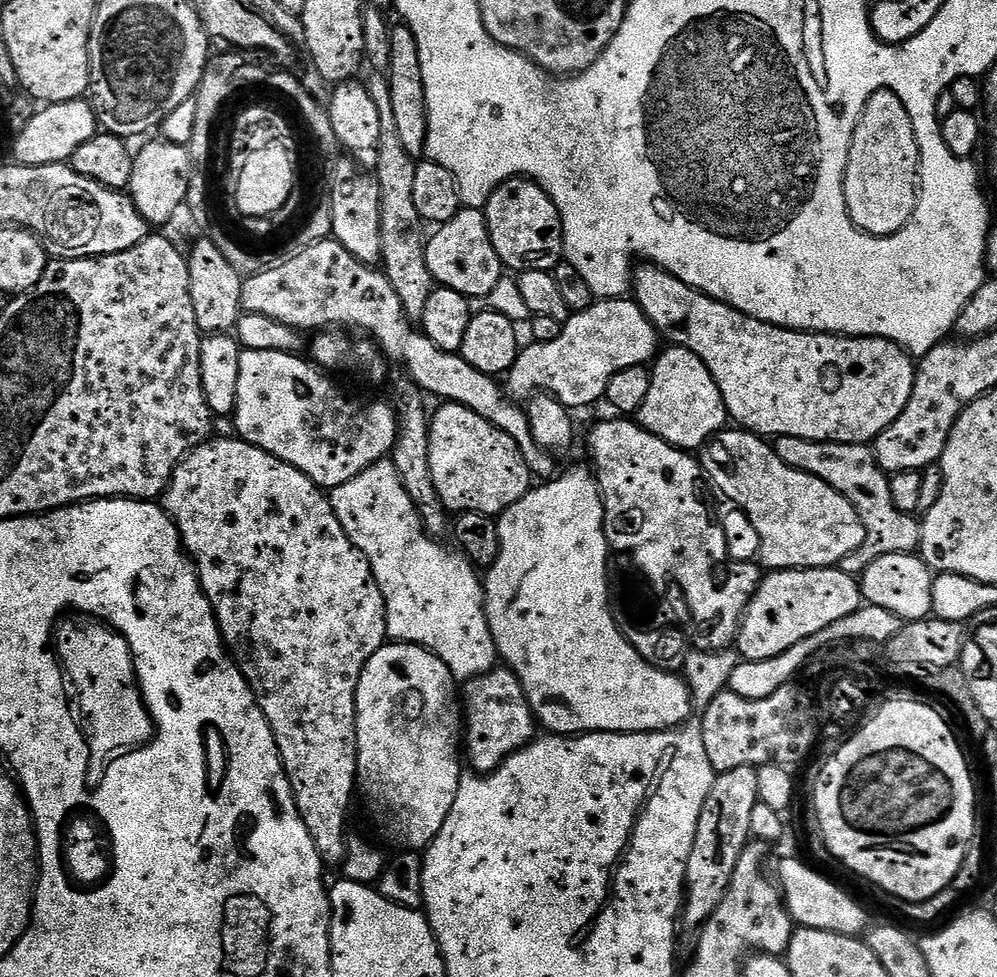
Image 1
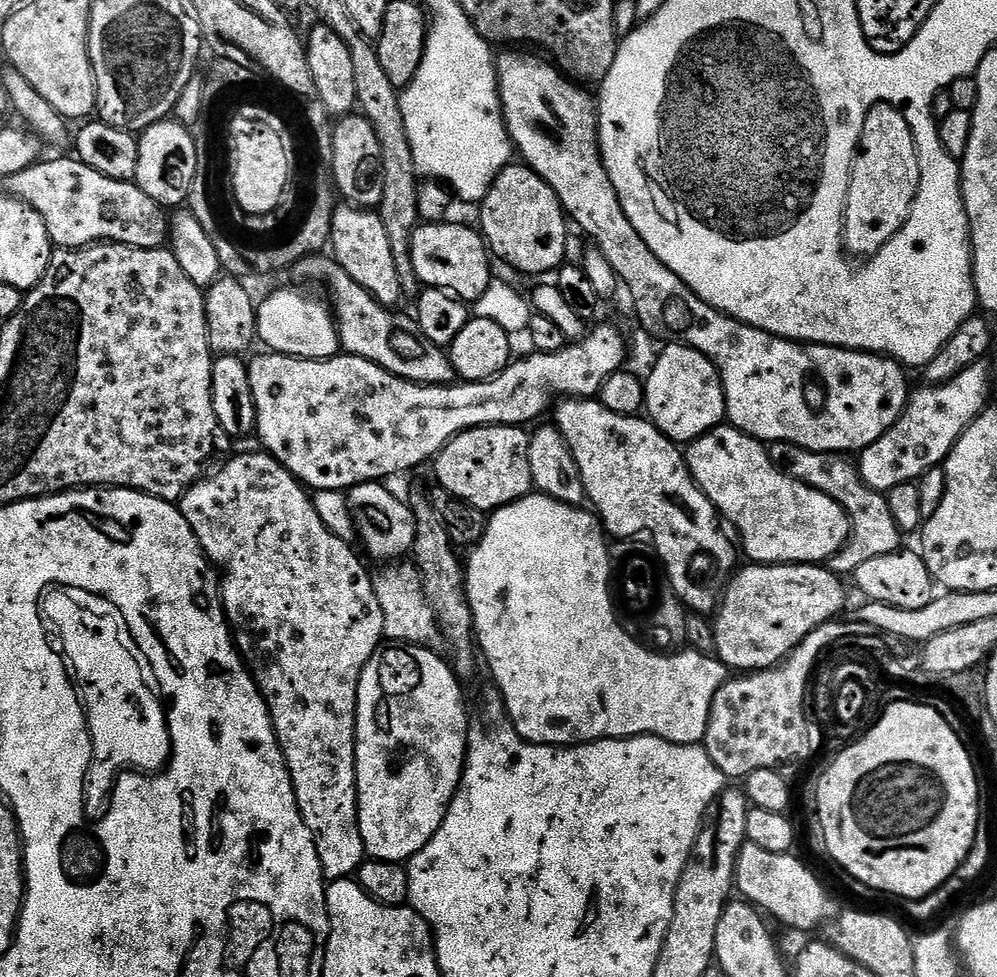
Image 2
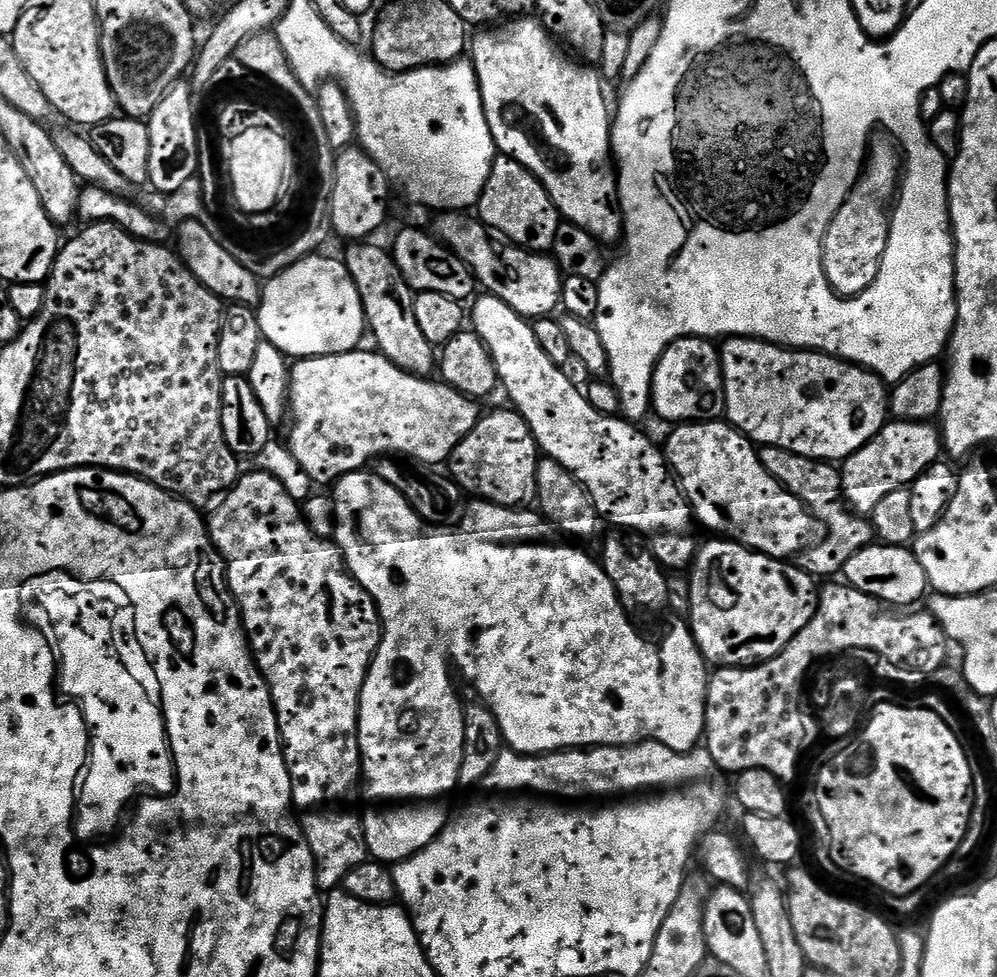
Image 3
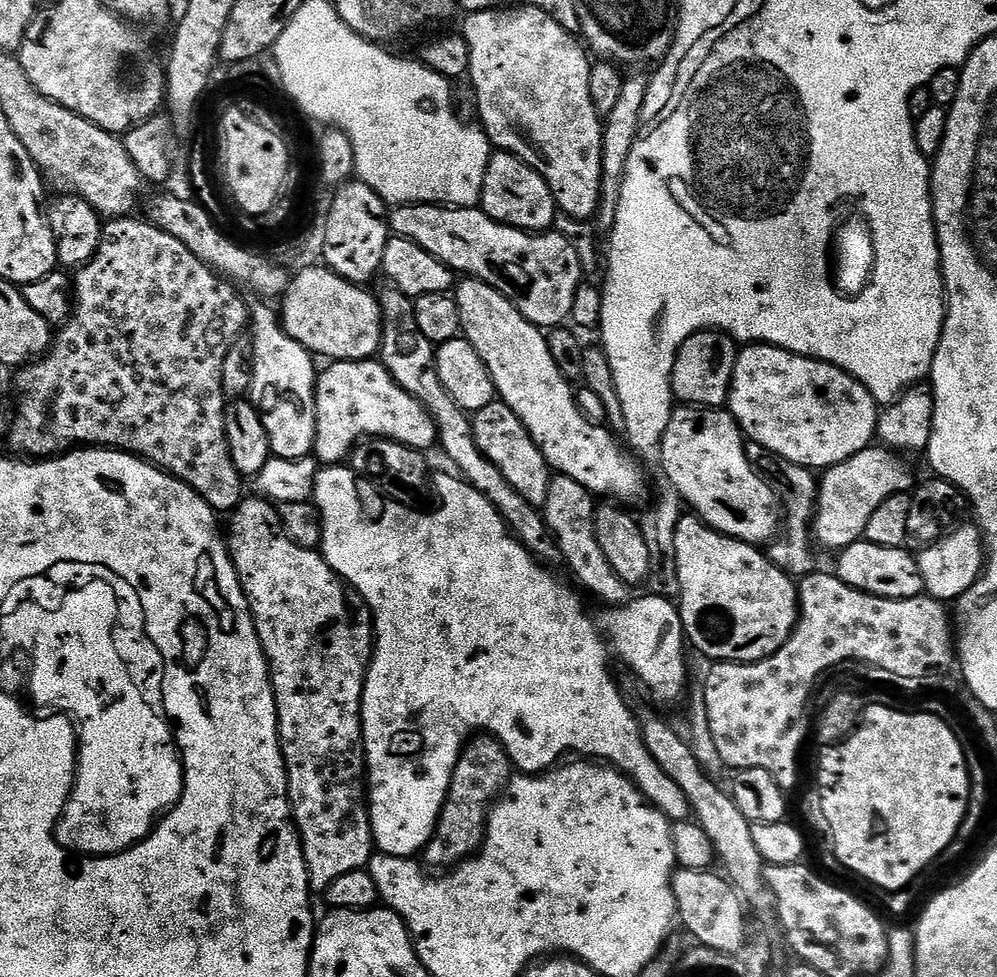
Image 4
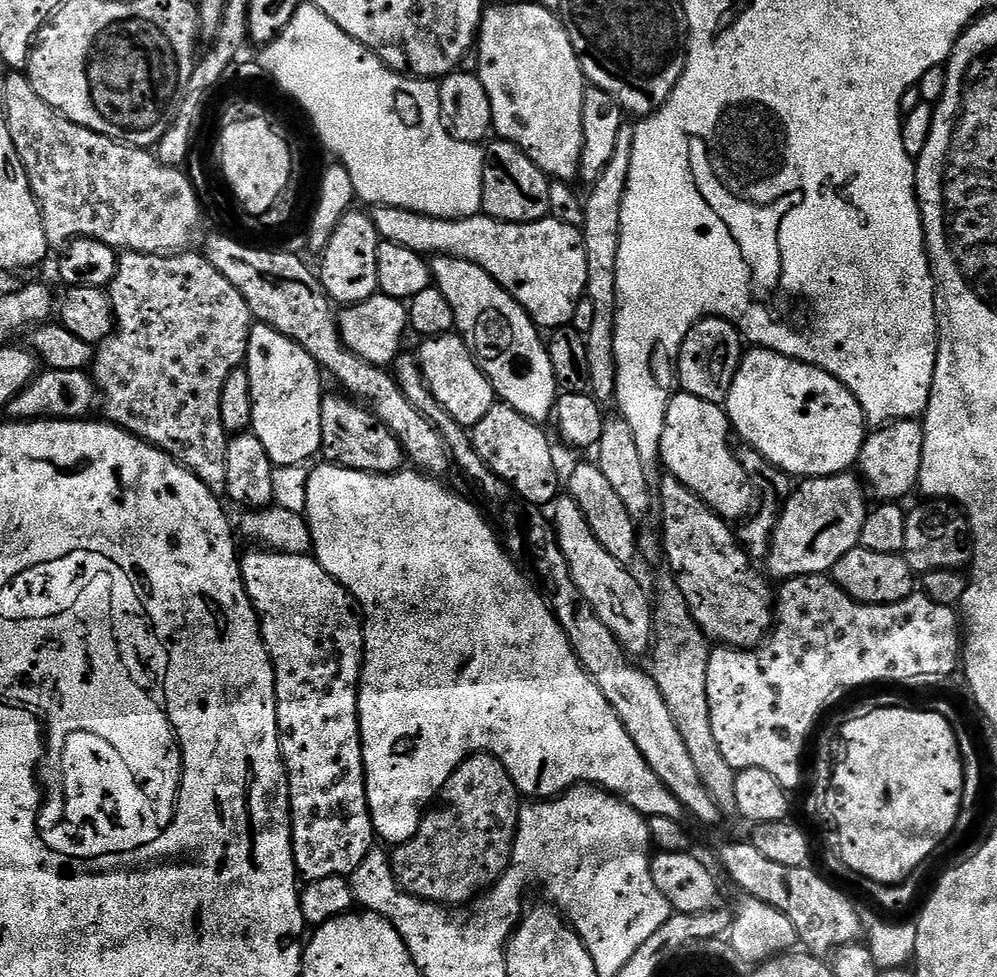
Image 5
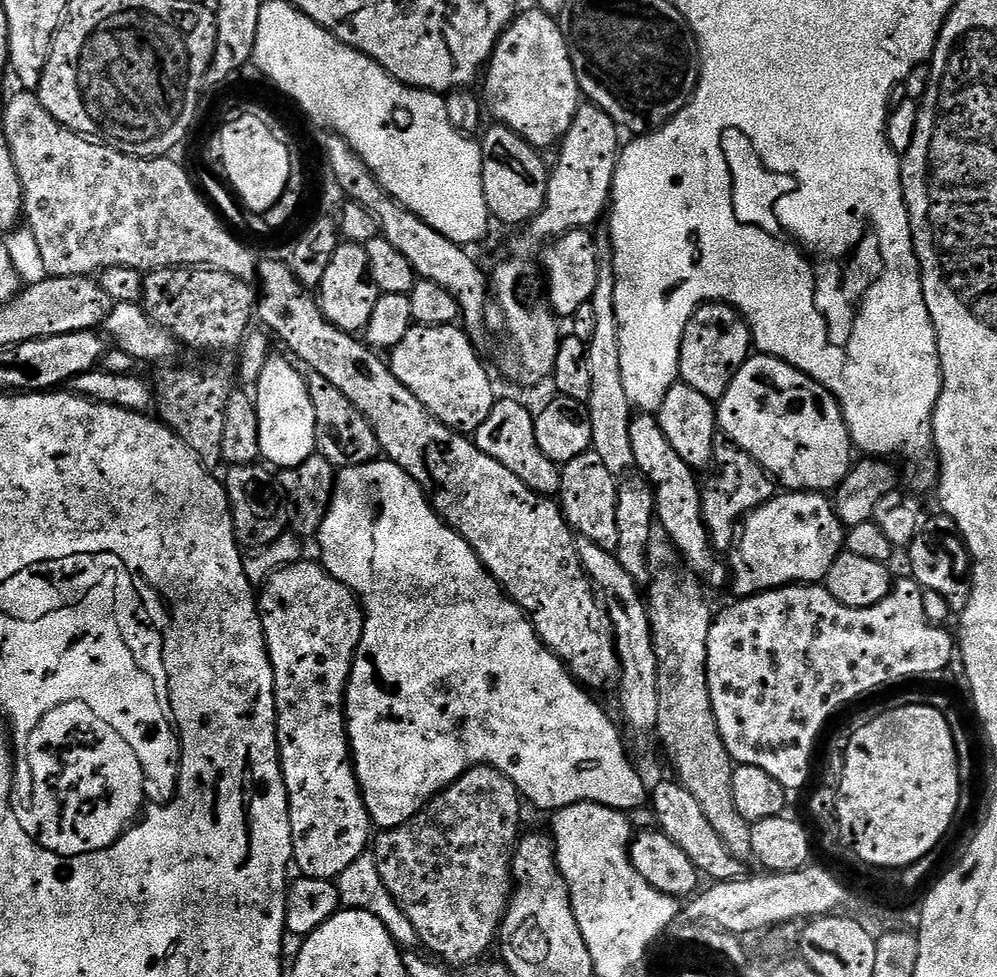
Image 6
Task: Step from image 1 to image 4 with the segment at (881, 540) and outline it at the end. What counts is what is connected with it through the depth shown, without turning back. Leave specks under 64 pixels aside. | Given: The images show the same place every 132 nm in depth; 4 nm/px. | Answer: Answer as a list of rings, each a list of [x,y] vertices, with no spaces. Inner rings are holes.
[[[749,443],[746,448],[752,467],[774,490],[782,509],[782,527],[775,540],[767,549],[766,555],[774,566],[778,566],[787,576],[803,578],[817,571],[814,547],[814,521],[816,518],[816,496],[820,492],[815,471],[801,464],[783,460],[778,454],[766,450],[760,444]]]

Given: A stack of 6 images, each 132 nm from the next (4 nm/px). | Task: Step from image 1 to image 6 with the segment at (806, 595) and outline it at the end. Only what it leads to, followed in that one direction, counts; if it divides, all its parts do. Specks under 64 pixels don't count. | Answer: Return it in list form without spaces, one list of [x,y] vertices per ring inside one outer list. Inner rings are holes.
[[[633,415],[630,422],[630,442],[634,450],[635,471],[647,479],[656,496],[656,520],[666,530],[666,534],[670,534],[674,546],[678,546],[678,550],[684,555],[684,563],[709,585],[722,583],[724,572],[716,561],[718,556],[704,525],[701,487],[699,481],[696,482],[697,473],[686,462],[682,462],[682,458],[678,458],[678,450],[670,446],[670,438],[666,438],[655,415]]]

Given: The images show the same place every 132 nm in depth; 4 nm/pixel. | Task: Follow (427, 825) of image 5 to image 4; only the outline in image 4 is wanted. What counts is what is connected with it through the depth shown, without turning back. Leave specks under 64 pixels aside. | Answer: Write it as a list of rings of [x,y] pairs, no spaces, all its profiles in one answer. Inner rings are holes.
[[[476,734],[460,751],[436,829],[428,839],[428,845],[422,849],[423,863],[428,863],[429,869],[451,869],[480,851],[484,844],[484,831],[488,828],[488,812],[514,775],[513,757],[504,747],[494,736]]]

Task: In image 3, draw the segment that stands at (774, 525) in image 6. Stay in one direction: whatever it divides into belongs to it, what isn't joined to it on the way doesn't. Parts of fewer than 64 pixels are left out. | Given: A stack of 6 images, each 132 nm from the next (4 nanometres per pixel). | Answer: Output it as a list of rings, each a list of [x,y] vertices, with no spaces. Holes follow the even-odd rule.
[[[892,420],[862,450],[843,461],[840,477],[844,499],[853,512],[870,514],[886,494],[911,486],[931,464],[937,463],[940,452],[942,456],[942,433],[935,423]]]

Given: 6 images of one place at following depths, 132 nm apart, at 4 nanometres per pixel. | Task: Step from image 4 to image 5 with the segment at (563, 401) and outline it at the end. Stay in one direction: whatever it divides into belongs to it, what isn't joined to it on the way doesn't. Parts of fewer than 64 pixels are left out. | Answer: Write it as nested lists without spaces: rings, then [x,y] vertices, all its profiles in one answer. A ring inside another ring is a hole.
[[[436,256],[430,267],[434,286],[442,294],[442,298],[450,302],[450,310],[454,310],[455,331],[472,351],[476,363],[494,386],[497,397],[526,418],[537,422],[544,422],[547,416],[549,419],[553,415],[558,395],[554,366],[550,366],[550,354],[545,337],[538,325],[528,316],[528,311],[505,288],[498,286],[498,282],[494,282],[494,278],[490,278],[490,274],[482,270],[482,266],[474,266],[474,262],[466,262],[453,256]]]

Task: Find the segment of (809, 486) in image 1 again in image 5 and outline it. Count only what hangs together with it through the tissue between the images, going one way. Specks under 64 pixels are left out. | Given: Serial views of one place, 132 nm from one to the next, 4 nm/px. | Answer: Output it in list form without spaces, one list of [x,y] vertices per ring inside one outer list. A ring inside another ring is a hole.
[[[683,390],[677,391],[666,410],[666,426],[662,430],[660,443],[660,464],[666,469],[667,475],[678,478],[678,482],[686,485],[699,500],[703,500],[725,520],[740,522],[749,515],[753,507],[754,489],[748,481],[748,475],[736,461],[733,445],[728,445],[728,432],[730,436],[728,413],[721,405],[706,402],[702,398],[694,398],[694,394]]]

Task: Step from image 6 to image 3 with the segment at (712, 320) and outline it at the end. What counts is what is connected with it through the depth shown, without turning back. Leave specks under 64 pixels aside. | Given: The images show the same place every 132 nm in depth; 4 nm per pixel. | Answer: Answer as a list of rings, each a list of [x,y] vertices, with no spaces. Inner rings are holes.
[[[683,336],[665,350],[652,376],[652,407],[655,415],[672,420],[673,425],[719,420],[725,415],[720,349],[711,339]]]

